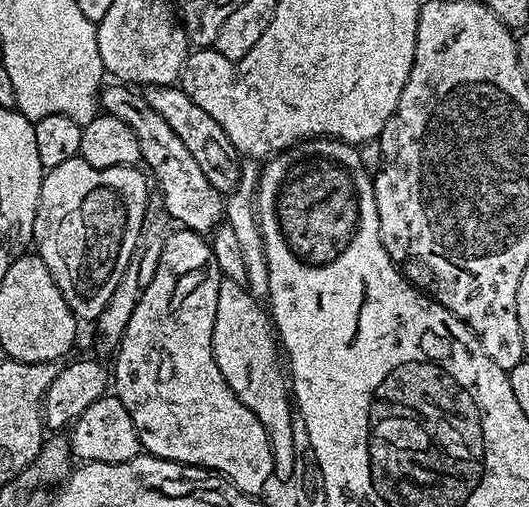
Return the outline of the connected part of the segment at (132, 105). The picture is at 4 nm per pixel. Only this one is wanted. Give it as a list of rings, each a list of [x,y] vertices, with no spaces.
[[[124,84],[112,85],[114,86],[107,85],[100,94],[101,109],[107,115],[120,118],[121,121],[128,123],[128,126],[132,126],[137,141],[140,142],[141,161],[149,173],[152,176],[154,174],[158,180],[162,200],[169,214],[167,217],[174,218],[180,223],[177,225],[187,231],[211,233],[215,226],[221,223],[226,212],[223,193],[212,186],[196,158],[189,153],[188,146],[177,137],[172,126],[148,105],[145,95],[134,93],[137,91]]]

